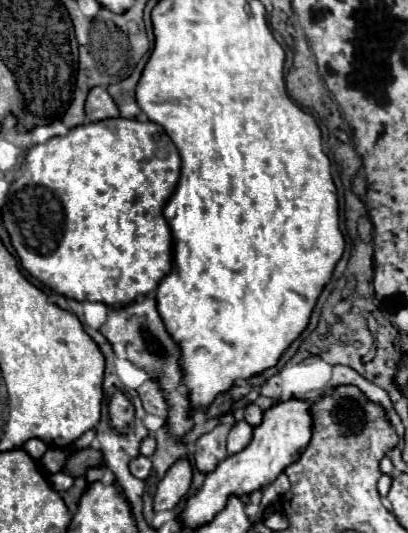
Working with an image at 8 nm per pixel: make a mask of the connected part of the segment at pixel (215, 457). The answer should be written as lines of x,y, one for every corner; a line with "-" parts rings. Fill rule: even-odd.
226,414
222,416
222,420
218,422
218,426
208,432
202,434
196,442
196,450
194,450
194,458
196,458
196,470
202,474
208,474
212,470
216,470
216,466
228,456
226,452
226,436
230,432
230,428
234,426
234,416

